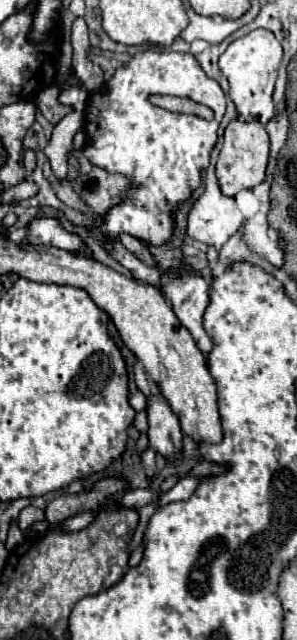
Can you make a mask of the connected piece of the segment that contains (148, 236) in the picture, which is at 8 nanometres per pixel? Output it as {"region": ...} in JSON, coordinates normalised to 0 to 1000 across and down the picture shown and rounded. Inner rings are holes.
{"region":[[[502,77],[468,80],[448,86],[434,98],[421,98],[407,108],[387,111],[387,117],[354,130],[340,142],[306,145],[286,170],[286,192],[279,192],[286,208],[306,217],[293,220],[279,242],[306,248],[320,261],[360,264],[367,270],[414,270],[441,283],[468,286],[461,295],[434,298],[434,311],[421,311],[421,317],[380,323],[360,333],[360,342],[340,352],[340,361],[374,373],[387,373],[401,364],[434,364],[508,383],[556,380],[582,364],[582,336],[576,336],[582,320],[643,308],[643,298],[670,292],[677,267],[704,258],[704,239],[724,230],[731,198],[744,192],[751,177],[758,177],[758,148],[737,130],[704,123],[670,105],[663,92],[636,83],[616,86],[589,80],[502,80]],[[508,145],[636,152],[677,164],[710,167],[724,183],[710,189],[690,189],[657,180],[603,180],[603,177],[535,170],[502,161]]]}

